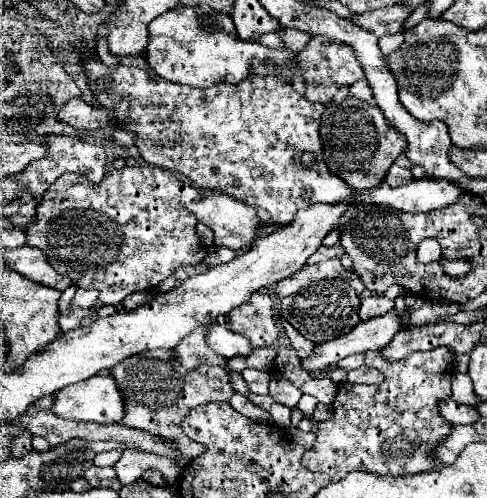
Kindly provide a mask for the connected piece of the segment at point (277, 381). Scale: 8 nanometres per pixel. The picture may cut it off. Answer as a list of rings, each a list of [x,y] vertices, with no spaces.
[[[270,372],[270,384],[268,384],[268,388],[270,388],[270,396],[278,402],[278,404],[284,404],[284,406],[288,406],[288,408],[294,408],[298,405],[300,398],[302,398],[302,391],[290,380],[286,380],[286,378],[282,378],[280,374],[274,374],[274,372]]]

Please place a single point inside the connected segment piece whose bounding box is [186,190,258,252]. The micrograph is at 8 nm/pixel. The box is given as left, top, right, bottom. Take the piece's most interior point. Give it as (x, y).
(235, 224)

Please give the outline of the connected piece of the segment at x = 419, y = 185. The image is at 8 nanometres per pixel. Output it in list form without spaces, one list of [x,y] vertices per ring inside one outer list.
[[[422,176],[398,188],[390,188],[388,184],[382,182],[378,188],[372,188],[370,192],[366,190],[356,198],[362,202],[372,202],[402,212],[430,212],[458,202],[462,194],[464,188],[460,188],[454,182],[448,182],[446,178]]]

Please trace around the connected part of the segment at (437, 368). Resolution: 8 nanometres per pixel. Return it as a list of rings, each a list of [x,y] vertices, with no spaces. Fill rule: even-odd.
[[[434,348],[420,354],[410,354],[400,362],[384,362],[378,352],[364,354],[364,364],[378,368],[384,374],[380,384],[340,384],[338,394],[332,404],[332,416],[326,422],[318,424],[318,436],[312,446],[302,456],[302,466],[314,472],[324,472],[330,476],[330,482],[338,482],[344,474],[354,470],[364,470],[370,474],[392,474],[408,476],[430,470],[442,470],[446,464],[432,460],[434,450],[450,434],[452,424],[444,420],[438,412],[440,400],[452,396],[452,372],[454,372],[454,354],[448,348]]]

